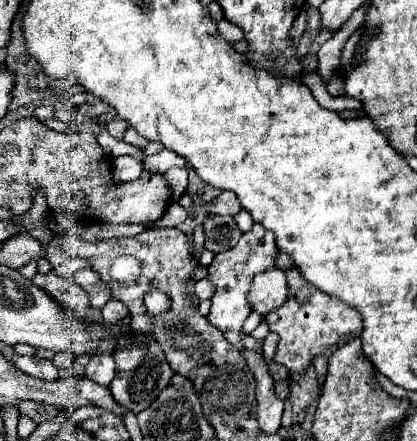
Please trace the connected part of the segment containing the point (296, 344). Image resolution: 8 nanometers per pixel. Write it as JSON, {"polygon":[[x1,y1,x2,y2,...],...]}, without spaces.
{"polygon":[[289,263,285,267,285,275,287,275,287,285,289,285,287,301,279,309,269,311,265,315,265,321,269,325,269,331,273,331,281,337,277,351,273,355,273,361,283,365,287,369,287,373,291,375,291,379,295,379,295,377,301,377,307,371,307,367,313,363,313,359,317,355,321,355,325,349,329,349,331,345,337,345,343,337,357,337,361,333,361,313,355,307,345,305,339,297,331,297,331,295,319,291,317,287,313,289,309,301,299,303,295,299,295,293,297,293,297,289,307,287,309,283,301,275,301,271,297,269,295,263]]}

